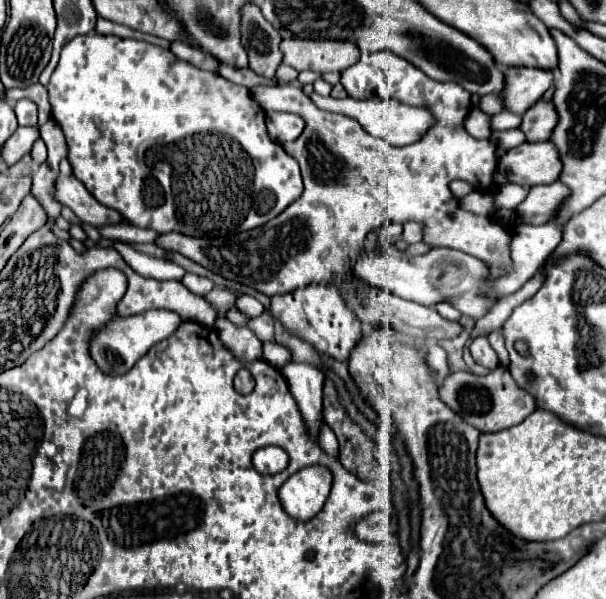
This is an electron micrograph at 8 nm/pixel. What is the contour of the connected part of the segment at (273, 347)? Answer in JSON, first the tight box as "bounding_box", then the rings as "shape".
{"bounding_box":[264,340,290,367],"shape":[[[275,340],[264,343],[264,361],[272,363],[272,367],[284,367],[290,361],[290,351],[282,345],[278,345]]]}

